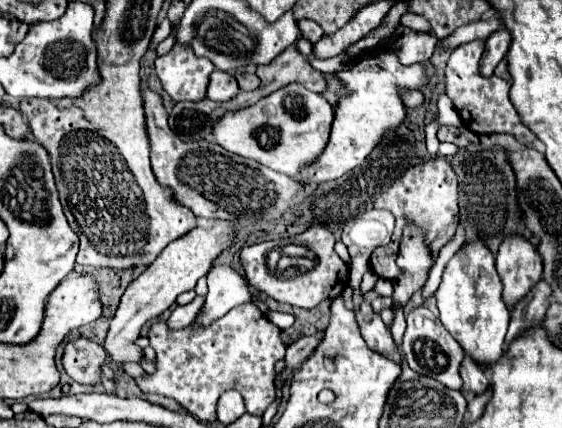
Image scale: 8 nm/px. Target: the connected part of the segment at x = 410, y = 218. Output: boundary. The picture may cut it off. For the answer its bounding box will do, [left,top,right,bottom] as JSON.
[370,158,458,280]

